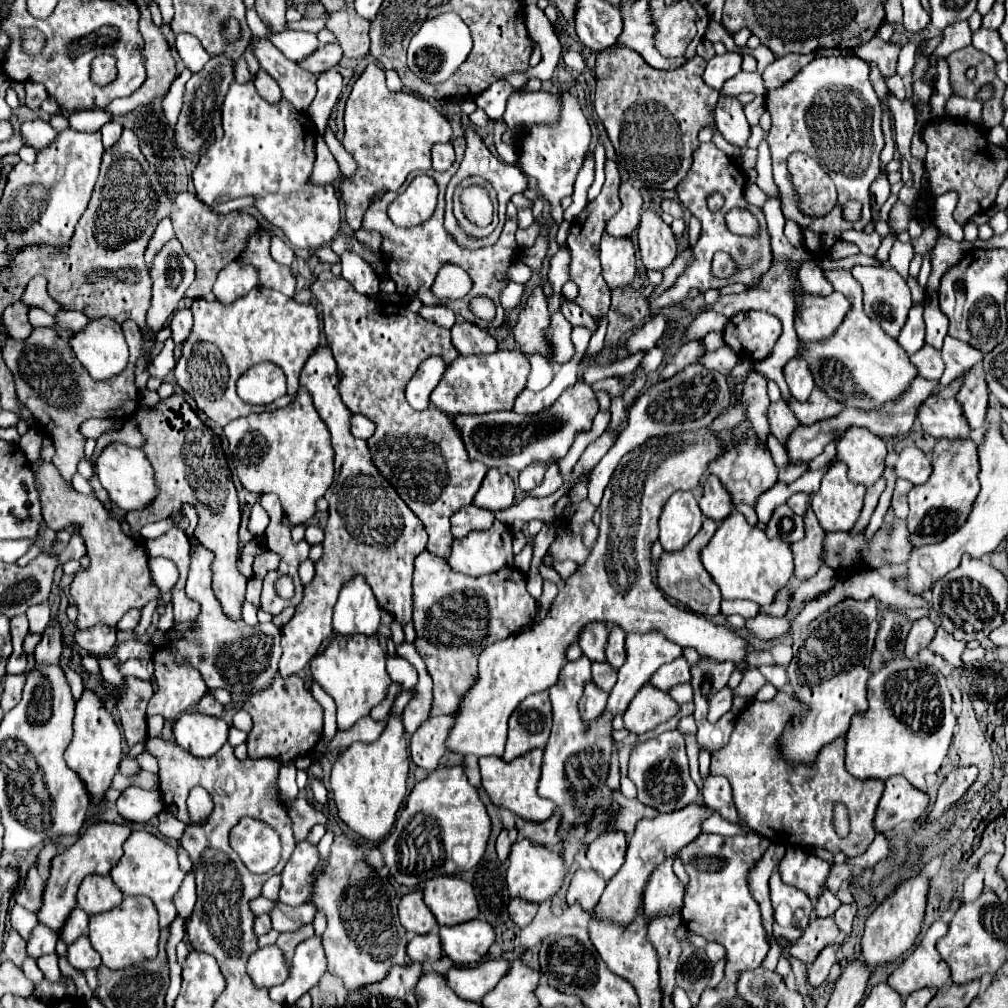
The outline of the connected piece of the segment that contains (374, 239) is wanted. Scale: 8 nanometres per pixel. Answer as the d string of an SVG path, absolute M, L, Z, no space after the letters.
M357 230L355 232L355 236L361 240L361 242L365 242L373 252L379 252L379 244L381 244L381 234L379 232L367 232L367 230Z

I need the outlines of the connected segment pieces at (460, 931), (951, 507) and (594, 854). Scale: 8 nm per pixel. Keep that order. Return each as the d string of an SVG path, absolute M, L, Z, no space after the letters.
M475 918L457 926L441 926L439 938L443 954L455 964L475 964L483 960L495 942L495 930L489 922Z
M937 440L933 450L933 474L923 486L913 486L913 490L909 492L907 528L911 532L911 542L915 546L937 544L967 522L973 502L979 494L977 474L979 474L979 452L973 440L969 442Z
M603 832L589 844L587 858L597 874L601 874L605 880L611 880L619 872L625 852L627 836L623 832Z

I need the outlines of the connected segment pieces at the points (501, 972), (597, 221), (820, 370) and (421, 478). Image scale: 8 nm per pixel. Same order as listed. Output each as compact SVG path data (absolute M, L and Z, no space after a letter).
M487 960L479 966L465 968L465 966L453 966L445 978L451 990L455 990L463 1000L481 1002L487 992L491 992L497 982L509 972L509 962L495 962Z
M607 160L605 162L605 184L603 184L603 190L601 194L589 202L589 206L585 206L585 210L577 216L576 225L572 225L566 241L566 246L571 253L571 263L569 266L569 276L571 280L577 284L579 288L579 294L574 302L582 309L588 311L594 310L596 315L604 317L607 315L611 304L611 290L605 286L605 280L601 278L601 264L599 264L599 242L601 242L601 236L605 232L605 226L607 226L607 220L611 216L615 216L621 208L621 200L619 200L619 184L621 184L621 174L619 174L619 168L613 160Z
M827 270L825 274L831 280L833 288L849 298L851 310L845 316L845 322L839 326L837 334L829 338L829 342L817 346L807 342L807 352L803 354L803 358L809 362L815 384L845 408L877 410L887 402L895 402L917 378L917 368L911 364L905 350L897 346L897 340L893 340L885 330L881 330L879 324L867 318L867 314L863 312L863 290L851 276L851 272Z
M321 272L315 278L315 282L297 290L293 298L299 304L309 304L311 298L315 298L321 304L327 346L333 350L339 368L341 398L353 414L363 414L371 422L375 422L375 434L367 440L373 464L377 466L381 476L389 480L389 484L397 490L397 494L407 502L407 506L421 518L429 534L427 550L445 558L445 554L449 554L449 542L453 540L449 532L449 516L473 502L485 478L487 466L467 456L465 444L461 440L461 430L455 426L451 416L439 412L437 408L429 408L423 412L413 410L405 400L405 386L423 360L431 356L441 356L445 366L451 366L461 356L451 342L449 330L433 322L425 322L419 314L407 310L405 306L359 294L345 278L335 276L333 272Z

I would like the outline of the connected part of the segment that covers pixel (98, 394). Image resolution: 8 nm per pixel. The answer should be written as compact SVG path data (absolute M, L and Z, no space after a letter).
M125 320L121 328L131 352L131 360L121 374L109 380L93 380L77 362L77 358L73 358L69 342L61 338L53 328L33 328L29 338L11 338L5 342L3 360L15 378L17 398L27 404L33 414L37 414L37 420L43 420L43 432L53 438L57 450L53 464L57 466L67 486L71 486L71 480L77 474L77 464L83 460L85 438L79 434L79 424L87 418L129 418L137 410L137 386L133 392L133 368L141 356L143 332L133 320Z

